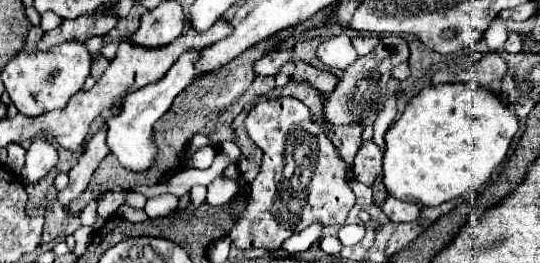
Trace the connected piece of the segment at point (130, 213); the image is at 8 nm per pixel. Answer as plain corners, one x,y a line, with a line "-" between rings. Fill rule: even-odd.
122,205
120,207
120,215
128,221
146,221
148,215
144,209
134,209
134,207
128,207
128,205

